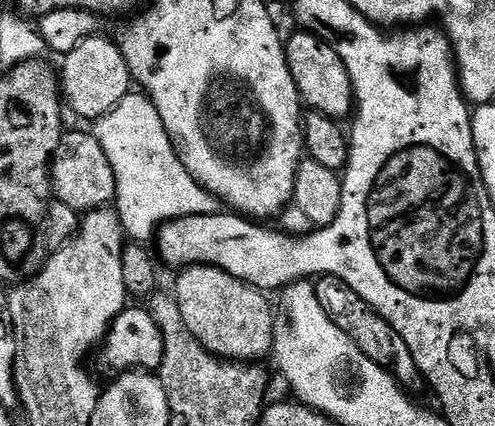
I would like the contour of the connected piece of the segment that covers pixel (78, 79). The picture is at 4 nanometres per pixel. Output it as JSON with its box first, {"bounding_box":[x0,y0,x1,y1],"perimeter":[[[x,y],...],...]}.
{"bounding_box":[59,35,131,119],"perimeter":[[[94,35],[88,37],[86,41],[79,42],[70,53],[64,54],[62,61],[65,62],[61,65],[61,71],[59,67],[59,89],[63,94],[64,104],[68,108],[70,105],[79,116],[90,117],[90,119],[107,115],[131,92],[129,65],[121,53],[120,44],[116,40],[108,41],[107,38],[101,36]]]}

